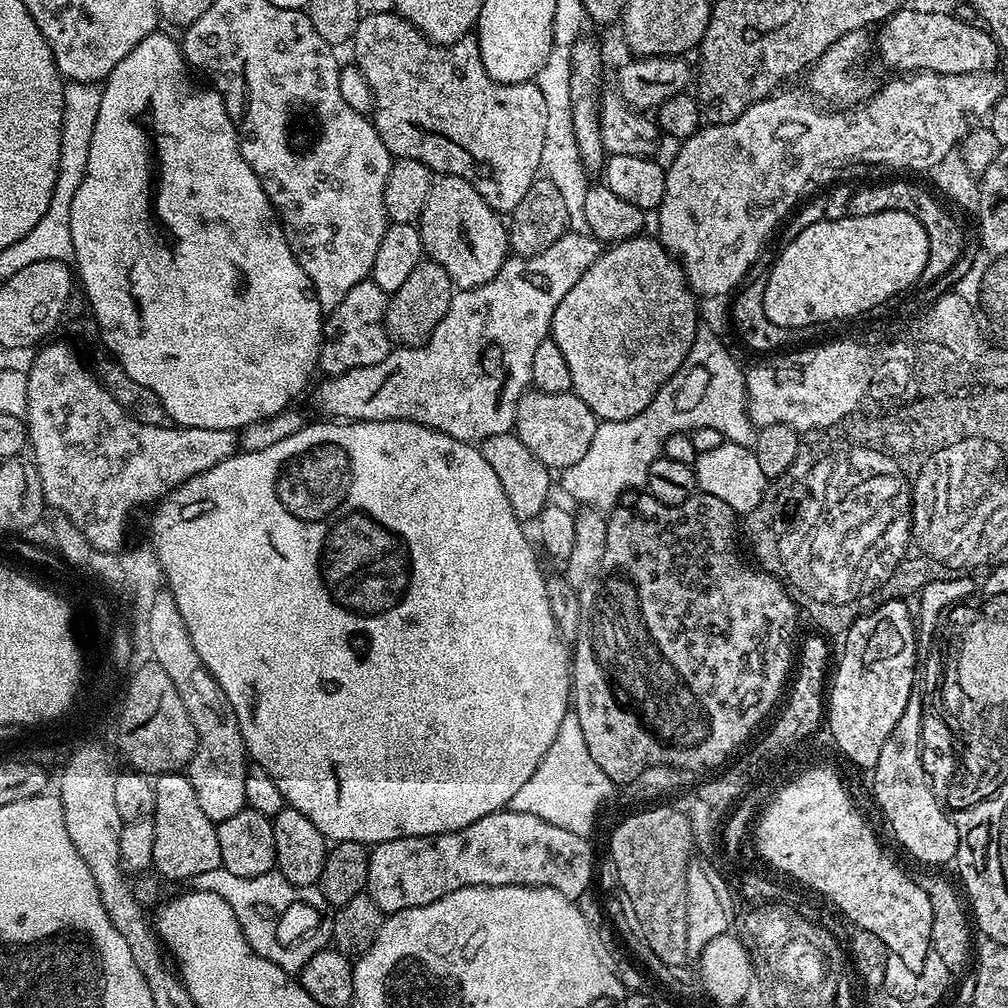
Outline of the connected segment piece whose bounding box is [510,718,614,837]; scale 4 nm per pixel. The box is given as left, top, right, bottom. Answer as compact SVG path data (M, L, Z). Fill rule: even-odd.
M568 718L558 730L550 750L544 755L526 786L522 786L518 794L514 794L510 808L513 812L534 814L579 836L591 837L596 828L596 815L611 792L614 792L612 782L590 756L582 727L575 718Z

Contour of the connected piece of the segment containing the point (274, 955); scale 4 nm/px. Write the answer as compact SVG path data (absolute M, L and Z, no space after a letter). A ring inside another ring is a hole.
M222 866L212 871L210 880L210 890L232 907L253 950L285 972L299 973L314 954L329 947L334 912L319 887L291 884L276 870L258 878L238 878Z

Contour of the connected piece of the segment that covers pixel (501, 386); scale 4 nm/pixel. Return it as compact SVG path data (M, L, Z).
M569 230L564 236L554 242L554 246L550 246L550 250L544 250L542 254L537 256L529 256L527 258L509 258L505 260L502 270L490 282L486 282L477 288L469 288L460 290L455 293L450 302L450 310L446 310L446 318L442 318L442 322L438 322L438 326L434 330L434 334L428 340L427 344L420 345L419 348L401 348L393 347L389 351L386 358L382 358L382 362L378 362L374 366L366 366L365 368L355 368L349 372L343 372L337 376L329 376L321 379L321 384L316 388L316 404L325 412L325 417L339 418L344 422L363 422L365 420L409 420L415 424L421 424L427 428L433 428L435 432L441 432L447 436L453 436L456 440L465 442L479 442L490 438L494 434L502 434L503 432L512 432L516 426L516 403L521 398L521 393L516 392L516 388L523 389L526 384L526 369L534 363L534 354L538 345L543 340L549 339L552 331L552 319L554 318L554 310L558 310L558 302L562 302L562 298L566 298L566 294L570 294L570 290L574 290L574 282L578 282L578 278L582 278L582 274L586 274L586 270L592 263L600 259L602 255L601 241L587 231L575 232Z

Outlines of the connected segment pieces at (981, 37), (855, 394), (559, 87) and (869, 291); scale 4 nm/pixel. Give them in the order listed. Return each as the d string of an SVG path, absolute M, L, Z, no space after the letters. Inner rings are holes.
M905 6L899 12L889 16L883 21L879 29L878 52L880 58L888 68L901 68L901 73L912 74L917 70L925 72L938 72L941 76L946 74L966 74L967 72L991 72L1000 60L1000 48L997 37L983 27L975 28L956 16L947 16L944 12L915 12L911 6Z
M854 342L828 344L825 348L804 346L799 350L788 350L775 357L776 364L756 364L744 372L744 395L748 416L754 425L768 428L771 424L787 424L797 430L804 428L832 428L839 420L844 420L863 400L865 355Z
M553 58L543 64L534 82L542 90L547 110L545 141L540 159L541 171L561 191L568 212L578 216L583 213L590 181L587 180L589 177L581 162L581 152L578 150L577 135L574 132L574 118L570 108L570 74L571 62L568 58Z
M883 212L869 216L841 215L834 220L823 220L803 225L800 233L785 246L764 285L766 318L783 328L812 328L827 320L844 320L859 312L868 312L883 300L899 294L919 281L928 261L926 230L905 212Z

